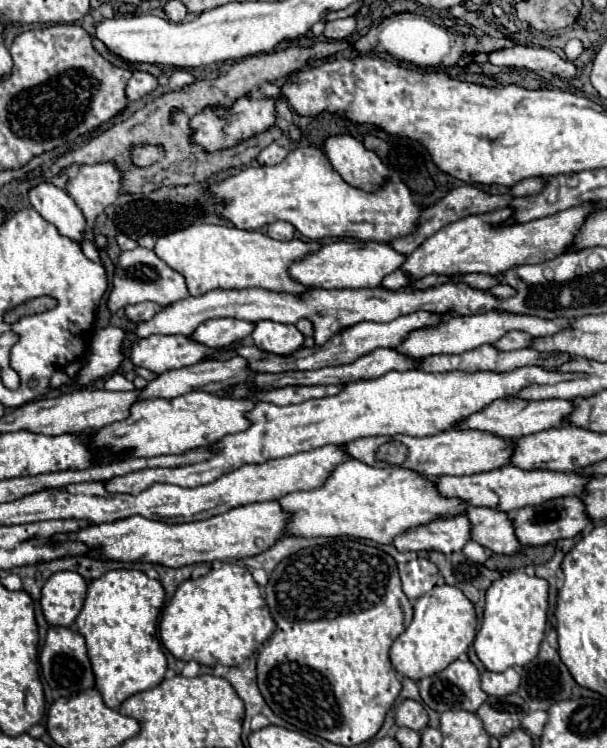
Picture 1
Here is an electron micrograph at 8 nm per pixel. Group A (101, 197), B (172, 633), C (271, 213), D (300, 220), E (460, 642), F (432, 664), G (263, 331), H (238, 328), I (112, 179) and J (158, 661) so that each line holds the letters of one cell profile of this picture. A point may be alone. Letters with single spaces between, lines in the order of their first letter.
A I
B
C D
E F
G
H
J

